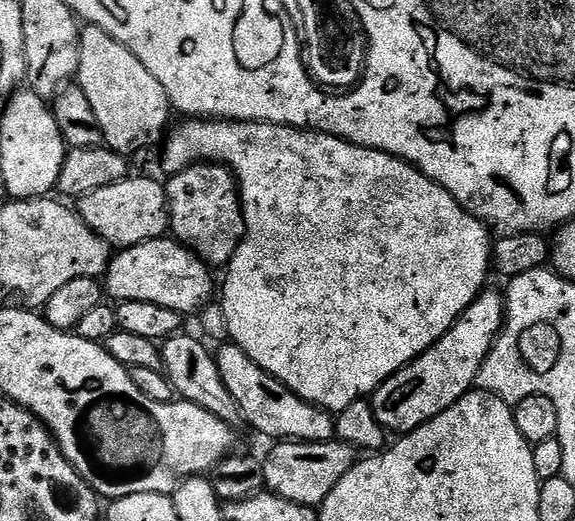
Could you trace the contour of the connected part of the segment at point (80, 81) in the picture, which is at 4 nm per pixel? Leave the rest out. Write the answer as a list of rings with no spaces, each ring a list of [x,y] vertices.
[[[83,26],[78,44],[80,61],[76,83],[84,89],[96,113],[96,121],[100,121],[105,146],[127,157],[133,156],[133,151],[142,151],[157,143],[159,146],[168,131],[166,122],[172,116],[170,98],[168,93],[164,93],[164,85],[160,85],[160,81],[144,69],[142,62],[104,29]]]

